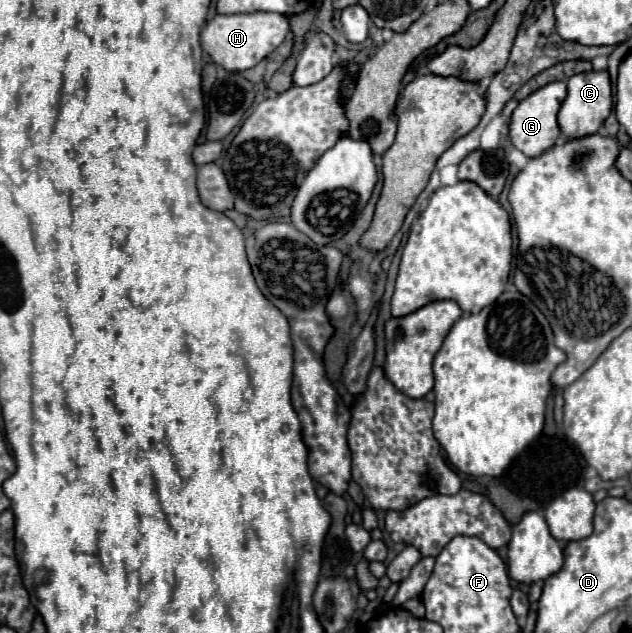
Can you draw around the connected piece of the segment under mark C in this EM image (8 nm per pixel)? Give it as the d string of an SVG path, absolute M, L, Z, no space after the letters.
M607 69L577 73L569 77L567 97L559 109L559 127L563 131L563 137L585 137L589 133L597 133L597 129L609 117L611 107L613 107L613 97L611 97L611 81Z

